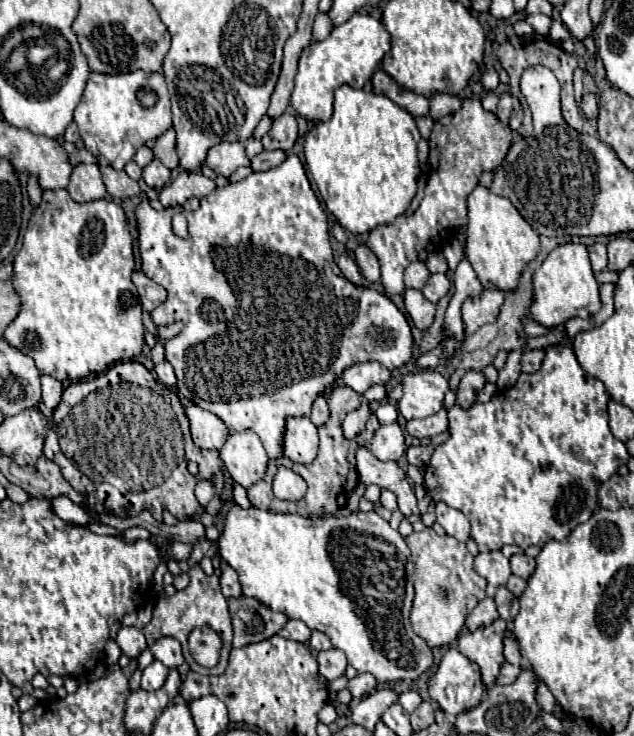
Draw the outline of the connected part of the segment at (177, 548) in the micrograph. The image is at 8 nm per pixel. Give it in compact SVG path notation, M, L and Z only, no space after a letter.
M174 542L170 550L172 550L172 558L174 560L188 560L190 552L192 552L192 546L184 544L184 542Z

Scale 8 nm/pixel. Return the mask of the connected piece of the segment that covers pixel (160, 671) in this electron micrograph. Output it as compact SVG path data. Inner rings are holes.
M154 660L150 666L144 668L144 672L142 672L142 684L140 686L142 686L142 690L148 690L148 692L158 690L158 688L162 688L166 676L168 676L168 668L162 662Z

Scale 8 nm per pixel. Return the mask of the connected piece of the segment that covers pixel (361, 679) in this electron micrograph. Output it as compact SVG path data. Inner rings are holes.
M358 674L356 678L348 680L348 686L346 688L352 692L354 700L360 700L362 696L374 692L376 690L376 684L378 682L376 682L376 678L372 674Z

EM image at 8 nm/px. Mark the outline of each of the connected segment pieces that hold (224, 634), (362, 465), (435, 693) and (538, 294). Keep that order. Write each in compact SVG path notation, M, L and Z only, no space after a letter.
M192 566L190 584L184 590L178 590L174 596L166 596L156 604L150 624L144 626L144 636L148 640L148 646L152 646L154 640L158 640L160 636L174 636L182 644L182 650L186 652L188 650L186 638L188 638L190 630L200 624L202 626L208 624L210 628L214 628L220 634L220 638L222 638L222 656L220 658L228 658L228 654L232 650L232 624L230 624L226 598L220 592L218 576L206 576L200 566Z
M360 448L358 456L356 456L358 464L358 474L360 474L360 482L368 484L376 484L380 488L390 488L392 492L396 492L398 496L398 508L404 516L412 516L418 514L418 506L416 506L416 496L408 484L408 478L404 474L404 470L398 466L398 462L380 462L370 450Z
M450 648L434 676L428 682L428 694L438 706L452 718L480 702L484 684L480 680L480 668L468 660L456 648Z
M562 244L556 246L544 264L534 272L532 276L532 302L530 312L526 318L538 322L540 326L554 328L558 324L564 324L566 320L580 316L588 318L600 310L600 296L598 296L598 282L592 274L590 260L588 260L588 248L582 244Z

